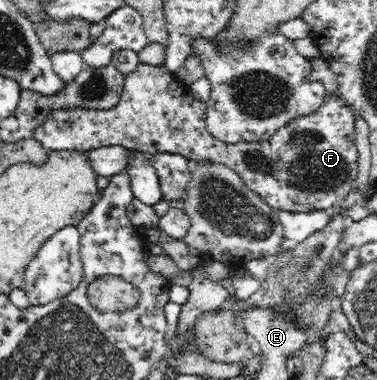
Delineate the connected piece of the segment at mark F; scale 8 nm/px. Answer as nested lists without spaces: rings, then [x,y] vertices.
[[[139,62],[136,70],[124,77],[124,86],[119,103],[108,110],[87,108],[53,108],[44,120],[32,131],[32,137],[46,150],[77,150],[88,152],[107,146],[123,146],[148,155],[153,153],[176,153],[191,161],[218,161],[230,167],[245,185],[261,195],[267,205],[286,213],[311,213],[334,209],[353,188],[357,179],[358,149],[356,146],[355,110],[343,99],[326,95],[315,112],[299,115],[275,132],[269,140],[240,140],[227,143],[215,139],[206,128],[206,103],[195,100],[189,94],[189,83],[180,79],[177,73],[167,71],[162,65]]]

